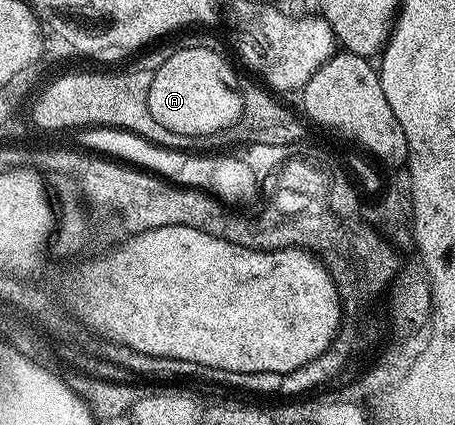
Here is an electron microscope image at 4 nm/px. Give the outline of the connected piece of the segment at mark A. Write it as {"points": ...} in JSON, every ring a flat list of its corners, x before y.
{"points":[[182,47,174,51,159,66,153,68,152,85,148,89,148,107,152,109,152,117,160,121,172,133,180,137,186,135,214,135,225,133,238,123,242,115,242,93,238,86,240,76,234,72,234,67,218,51,210,47]]}

